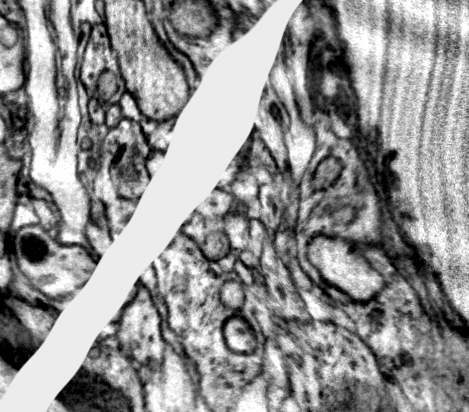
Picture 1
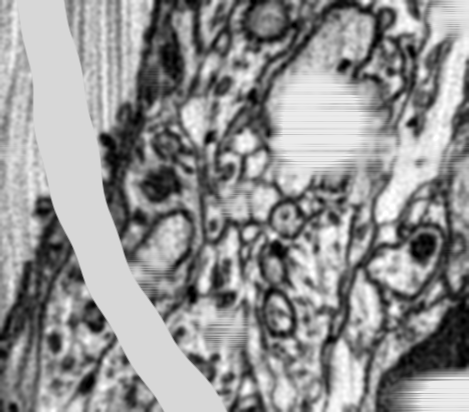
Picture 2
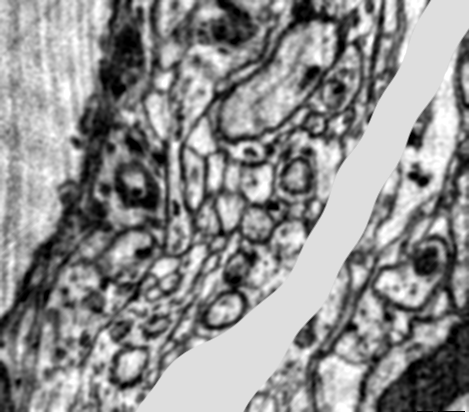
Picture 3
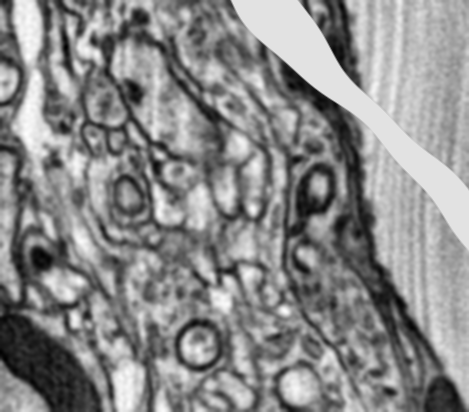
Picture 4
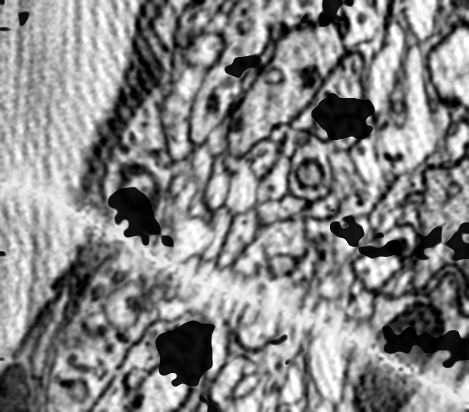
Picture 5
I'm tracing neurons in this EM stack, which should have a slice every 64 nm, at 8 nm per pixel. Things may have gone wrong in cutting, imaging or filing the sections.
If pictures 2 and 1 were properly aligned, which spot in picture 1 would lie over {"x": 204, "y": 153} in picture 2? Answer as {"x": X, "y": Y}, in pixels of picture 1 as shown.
{"x": 293, "y": 182}

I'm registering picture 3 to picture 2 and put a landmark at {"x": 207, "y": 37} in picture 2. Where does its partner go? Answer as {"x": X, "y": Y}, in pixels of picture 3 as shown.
{"x": 166, "y": 28}

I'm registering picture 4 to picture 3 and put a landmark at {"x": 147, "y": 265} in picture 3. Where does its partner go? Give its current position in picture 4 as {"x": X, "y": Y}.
{"x": 295, "y": 278}

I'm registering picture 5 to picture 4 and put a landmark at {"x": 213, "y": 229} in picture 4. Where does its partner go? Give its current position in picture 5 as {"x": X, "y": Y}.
{"x": 229, "y": 215}

